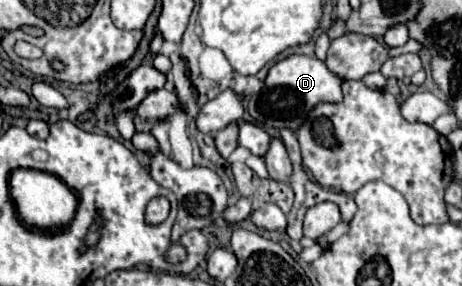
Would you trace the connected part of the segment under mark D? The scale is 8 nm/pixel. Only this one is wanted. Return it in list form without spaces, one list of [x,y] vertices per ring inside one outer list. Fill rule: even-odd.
[[[290,55],[282,61],[278,61],[276,65],[270,67],[266,81],[264,81],[264,89],[260,91],[258,99],[256,99],[256,107],[254,103],[248,105],[248,113],[252,117],[252,121],[260,127],[274,127],[274,129],[290,129],[290,131],[298,131],[300,125],[306,121],[306,115],[320,103],[340,103],[342,99],[342,89],[340,89],[340,79],[336,79],[336,75],[332,75],[332,71],[328,71],[326,63],[318,61],[316,57],[306,57],[306,55]]]

